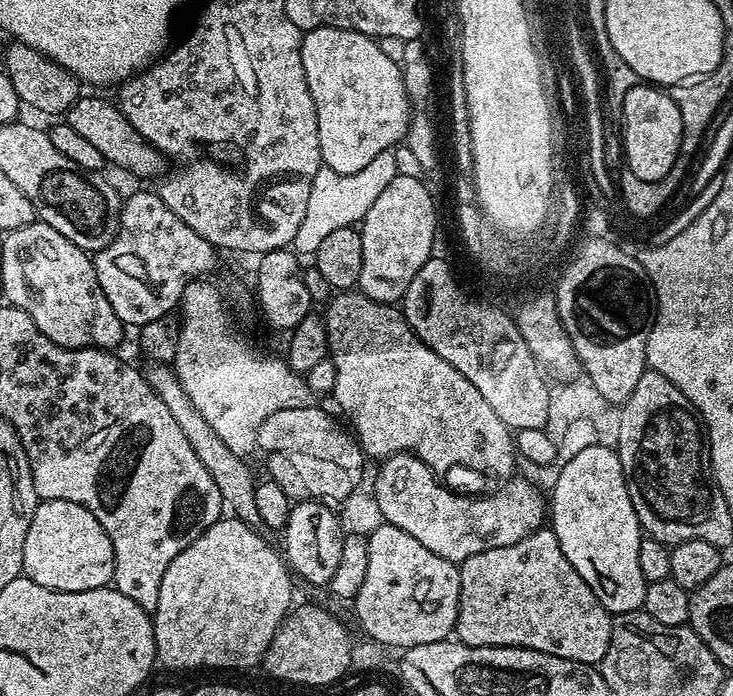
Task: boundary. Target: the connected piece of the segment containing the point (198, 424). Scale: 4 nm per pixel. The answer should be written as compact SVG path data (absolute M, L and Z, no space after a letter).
M156 362L145 369L145 376L148 385L158 394L166 408L181 427L182 434L185 435L187 442L193 447L199 461L202 462L206 470L210 471L210 476L214 484L218 487L219 496L222 498L220 507L221 517L225 520L236 520L246 522L247 525L258 528L262 526L261 515L258 514L258 506L255 505L254 494L256 493L256 478L253 478L248 463L243 457L238 456L230 450L223 440L214 432L205 418L192 404L186 390L180 384L173 367L167 363Z

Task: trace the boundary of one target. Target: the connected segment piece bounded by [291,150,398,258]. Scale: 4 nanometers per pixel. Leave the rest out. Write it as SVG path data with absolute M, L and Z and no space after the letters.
M389 150L378 154L358 174L338 174L329 168L320 167L312 175L312 185L310 186L310 198L306 201L306 215L298 226L298 234L294 234L291 247L295 249L301 257L311 257L318 250L318 245L322 243L333 230L342 230L359 225L363 221L364 215L374 206L378 199L378 194L390 186L397 176L396 153Z

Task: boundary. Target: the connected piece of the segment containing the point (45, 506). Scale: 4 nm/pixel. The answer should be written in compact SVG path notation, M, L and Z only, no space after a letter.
M41 500L34 510L34 518L30 518L30 530L26 530L26 546L22 546L23 575L33 580L38 586L46 586L59 592L81 592L95 588L107 588L112 584L114 574L114 546L110 546L110 538L106 530L102 530L102 522L86 510L78 502L69 500Z

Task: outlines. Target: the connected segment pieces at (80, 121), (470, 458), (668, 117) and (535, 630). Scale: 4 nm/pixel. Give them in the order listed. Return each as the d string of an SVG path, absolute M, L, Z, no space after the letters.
M81 94L69 106L66 123L78 134L82 134L82 138L88 139L109 165L117 164L122 171L129 172L132 176L159 177L165 171L166 157L154 145L146 142L146 138L142 138L142 134L138 134L134 126L130 126L128 119L120 113L119 107L113 101L111 104L100 96Z
M340 290L328 300L324 309L326 309L325 312L322 312L324 335L328 338L330 359L334 364L334 370L337 371L330 396L331 399L336 399L337 406L344 411L343 419L345 421L348 419L352 423L351 431L354 433L357 443L360 444L365 457L372 459L373 456L376 462L380 462L399 452L410 452L437 474L448 472L451 468L469 468L472 472L485 472L488 476L508 478L513 475L512 467L518 464L513 433L504 425L502 418L498 418L498 414L494 414L494 410L490 410L486 398L482 398L482 394L478 394L478 389L469 380L462 378L462 374L458 374L458 370L454 370L454 366L450 366L450 362L446 362L446 358L438 358L438 354L434 354L434 350L430 350L430 346L423 344L413 334L411 326L404 321L403 311L399 307L378 302L359 290Z
M650 84L631 85L621 97L627 171L646 182L668 175L682 144L682 116L672 96Z
M541 526L512 546L482 550L482 554L466 558L458 567L460 605L454 636L461 644L491 648L529 648L542 654L576 660L580 664L599 665L606 654L606 646L610 646L613 613L604 609L594 590L590 590L590 586L582 582L578 570L570 566L551 527Z

